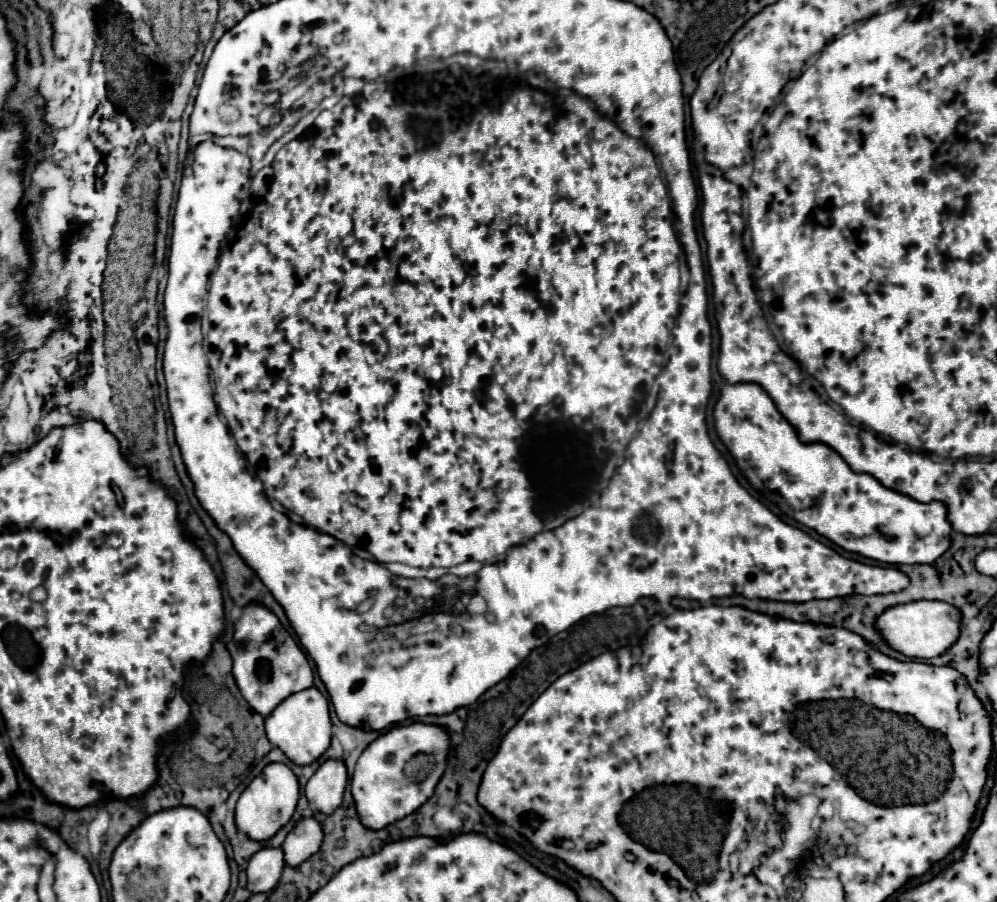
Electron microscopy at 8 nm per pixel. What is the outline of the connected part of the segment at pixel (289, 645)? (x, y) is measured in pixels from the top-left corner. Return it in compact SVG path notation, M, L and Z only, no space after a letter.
M251 602L243 608L241 616L233 624L231 642L237 643L237 652L232 655L232 673L243 698L261 716L269 716L273 708L289 694L313 686L313 670L307 656L281 626L279 618L263 604Z

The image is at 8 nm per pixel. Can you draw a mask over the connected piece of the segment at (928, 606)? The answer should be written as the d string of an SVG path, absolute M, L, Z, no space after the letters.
M919 600L897 604L895 608L887 608L879 620L875 620L875 628L883 632L887 644L909 658L933 658L941 656L959 636L959 622L961 614L955 606L939 600Z

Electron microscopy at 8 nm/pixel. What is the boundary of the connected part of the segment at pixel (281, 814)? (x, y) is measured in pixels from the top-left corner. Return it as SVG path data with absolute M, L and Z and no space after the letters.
M271 762L239 796L235 810L235 824L249 838L267 840L291 820L297 800L299 800L299 780L293 774L293 770L283 762Z

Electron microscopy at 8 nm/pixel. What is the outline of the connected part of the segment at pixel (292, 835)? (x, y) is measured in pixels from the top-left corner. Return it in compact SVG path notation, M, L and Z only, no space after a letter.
M315 818L299 820L283 842L287 864L299 866L303 860L307 860L319 850L321 842L323 842L323 828Z

